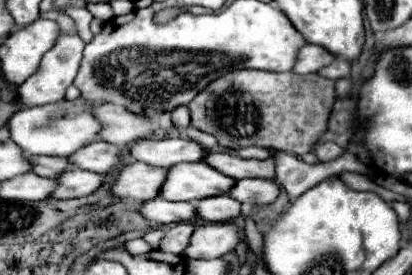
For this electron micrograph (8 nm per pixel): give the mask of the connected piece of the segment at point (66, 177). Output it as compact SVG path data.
M73 169L73 171L63 171L61 175L57 175L55 181L59 183L59 187L55 187L51 197L53 199L71 199L71 197L83 197L83 195L97 191L97 187L103 183L103 175Z

